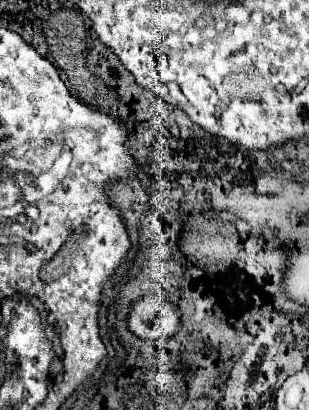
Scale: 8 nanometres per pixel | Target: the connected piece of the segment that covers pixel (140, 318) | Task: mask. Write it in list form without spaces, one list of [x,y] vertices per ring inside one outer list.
[[[145,296],[133,306],[133,312],[129,314],[129,328],[139,338],[149,340],[161,340],[175,334],[179,326],[179,312],[177,308],[161,300],[157,296]]]

